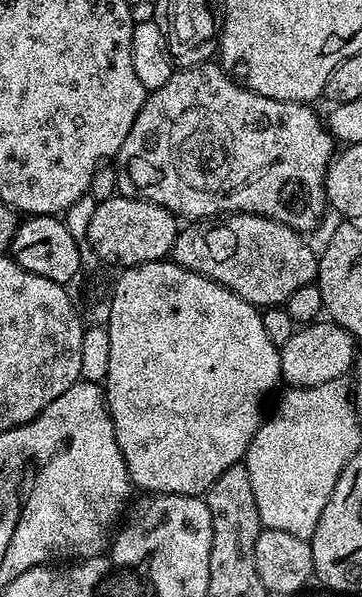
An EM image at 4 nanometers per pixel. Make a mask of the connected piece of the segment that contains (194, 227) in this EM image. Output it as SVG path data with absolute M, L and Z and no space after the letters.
M251 212L223 214L180 227L170 259L185 270L201 274L228 288L245 302L262 310L286 305L293 290L316 283L319 256L306 244L304 233Z

